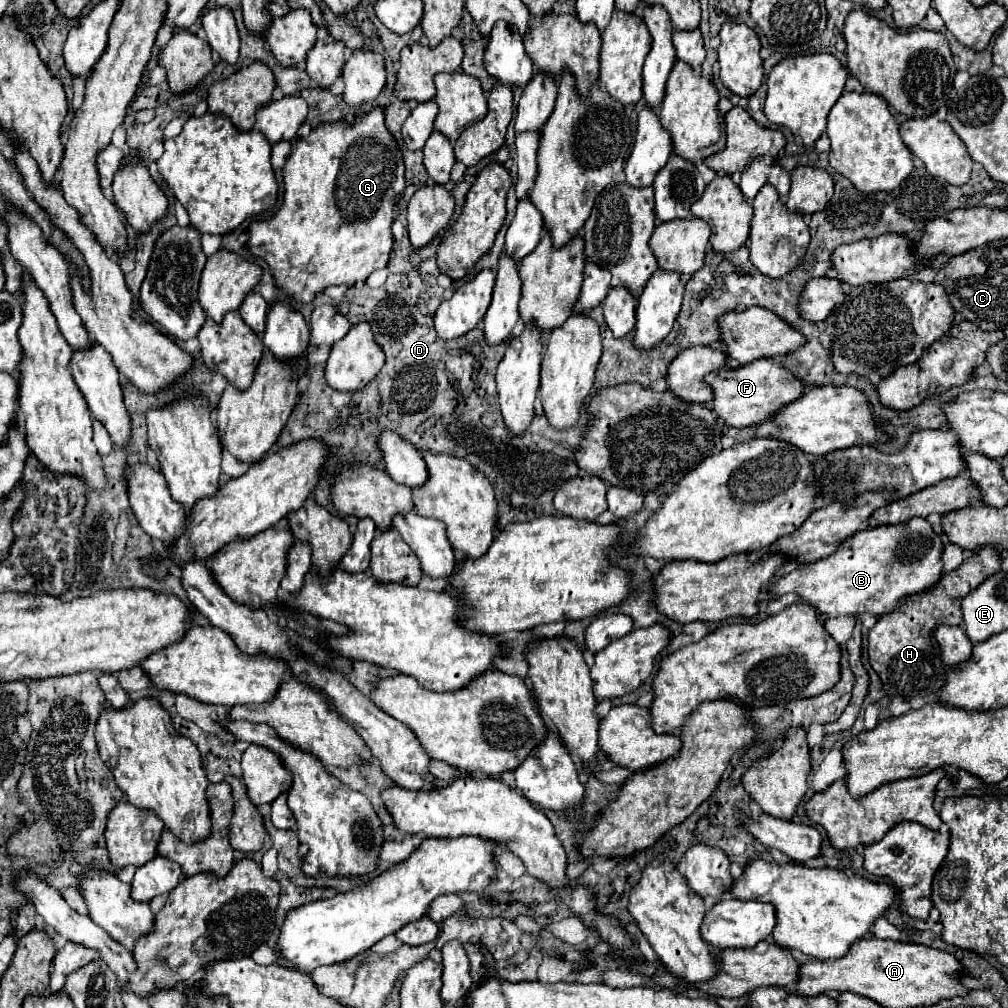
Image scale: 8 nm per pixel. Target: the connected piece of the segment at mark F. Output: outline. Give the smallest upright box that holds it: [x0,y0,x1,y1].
[704,359,802,427]

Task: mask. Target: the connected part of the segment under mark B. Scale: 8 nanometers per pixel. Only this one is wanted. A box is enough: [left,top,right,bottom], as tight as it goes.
[768,517,942,617]

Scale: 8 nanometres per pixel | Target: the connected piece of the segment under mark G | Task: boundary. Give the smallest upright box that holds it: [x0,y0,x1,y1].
[250,107,406,303]

